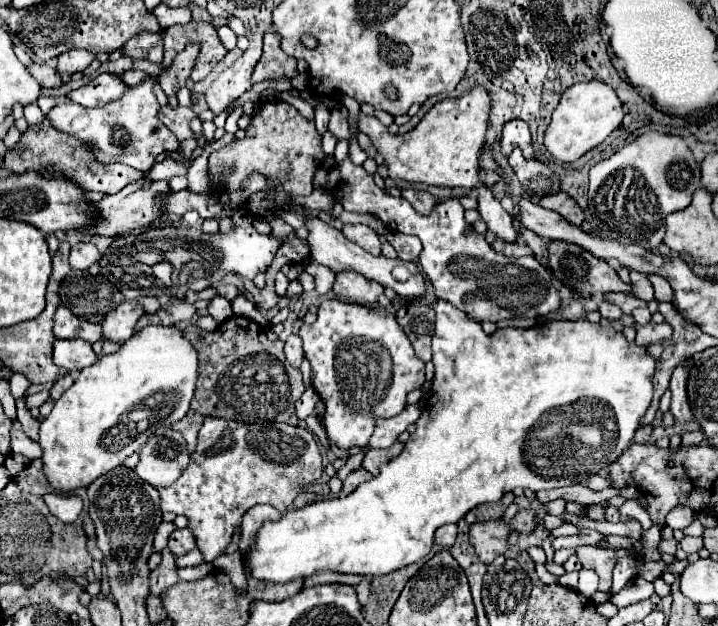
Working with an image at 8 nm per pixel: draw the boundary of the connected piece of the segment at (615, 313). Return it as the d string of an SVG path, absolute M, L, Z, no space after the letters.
M601 302L599 304L599 314L607 320L619 320L623 316L623 312L615 306L615 304L609 304L609 302Z

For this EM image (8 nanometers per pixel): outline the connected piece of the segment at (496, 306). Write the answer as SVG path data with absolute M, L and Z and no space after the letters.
M349 158L341 164L335 164L335 168L329 172L327 190L337 202L343 204L343 208L347 212L379 216L379 220L385 222L385 226L389 230L417 236L423 244L423 250L419 254L419 264L421 264L425 276L431 280L435 294L439 298L451 302L459 310L463 310L475 322L499 322L505 318L539 318L539 316L547 316L547 314L555 312L561 306L559 292L555 290L547 270L533 256L509 260L507 256L493 252L491 246L485 242L485 238L481 234L477 234L471 224L465 222L463 206L459 204L457 198L449 198L445 202L439 202L431 214L421 216L413 210L413 206L405 198L401 198L401 196L395 198L395 196L383 194L383 190L373 182L373 176L367 174L363 170L363 166L355 166Z

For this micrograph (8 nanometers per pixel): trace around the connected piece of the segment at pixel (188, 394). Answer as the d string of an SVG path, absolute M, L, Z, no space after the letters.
M147 326L147 328L143 328L141 332L133 334L133 338L129 338L129 342L125 342L115 354L101 356L93 366L83 368L83 370L79 372L77 380L73 382L73 386L63 392L63 396L55 402L51 414L49 414L47 418L43 418L43 420L41 420L41 426L39 426L39 446L41 446L41 450L43 450L43 456L41 456L41 460L43 460L43 474L45 474L47 482L51 484L51 488L53 488L55 492L61 492L61 494L67 494L67 492L71 492L71 490L75 490L75 488L87 488L93 480L97 480L97 478L103 476L105 472L113 470L115 466L123 464L123 460L125 460L127 456L131 456L133 452L137 452L137 450L147 442L147 438L149 438L159 426L163 426L163 424L173 424L173 422L177 422L179 418L183 418L183 416L187 414L189 402L191 402L193 390L195 390L195 378L197 378L197 352L195 352L195 348L183 338L179 326Z

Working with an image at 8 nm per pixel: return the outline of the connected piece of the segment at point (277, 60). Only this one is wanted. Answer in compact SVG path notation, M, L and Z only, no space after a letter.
M267 30L263 36L263 56L257 62L251 84L263 82L263 80L279 80L279 78L294 78L298 74L297 60L289 58L279 48L281 38L277 38L277 32Z

